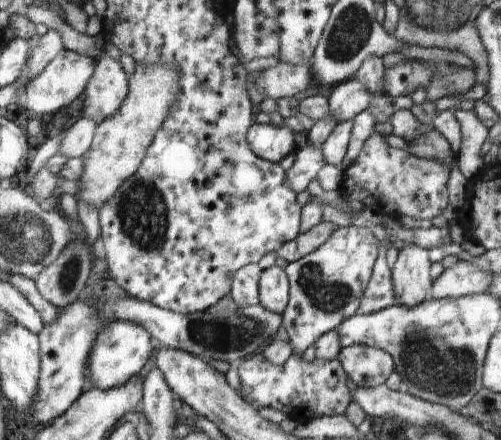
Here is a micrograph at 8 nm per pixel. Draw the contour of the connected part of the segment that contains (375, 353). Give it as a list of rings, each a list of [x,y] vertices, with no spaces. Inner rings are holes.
[[[369,345],[341,348],[339,361],[357,388],[386,384],[391,373],[396,371],[393,357],[389,353]]]

